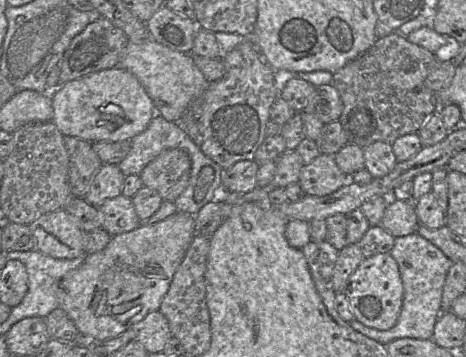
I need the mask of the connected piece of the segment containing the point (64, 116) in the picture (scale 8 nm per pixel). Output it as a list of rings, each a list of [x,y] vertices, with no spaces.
[[[116,66],[87,74],[49,92],[52,121],[63,136],[94,142],[130,140],[149,125],[154,104],[140,81],[127,69]]]

